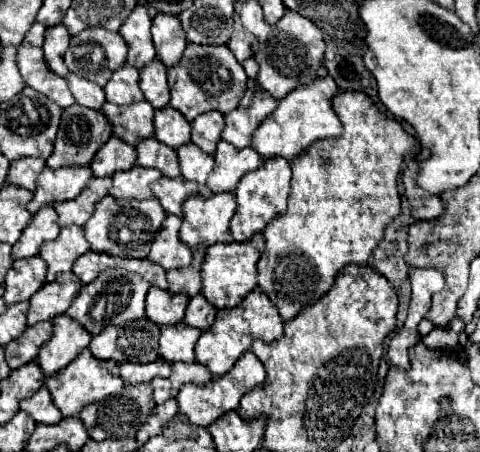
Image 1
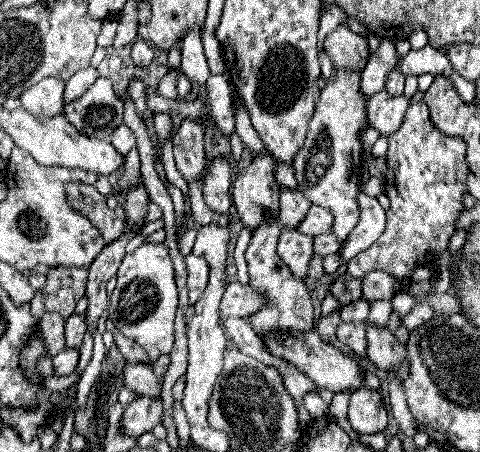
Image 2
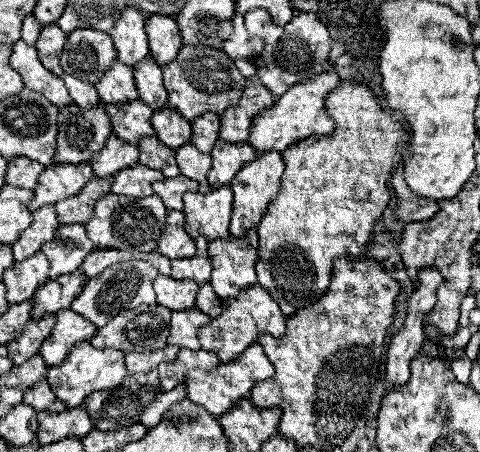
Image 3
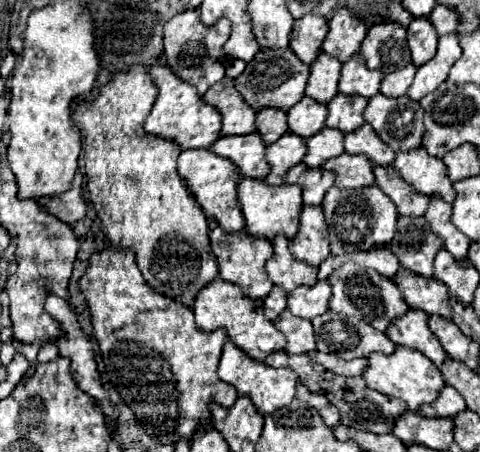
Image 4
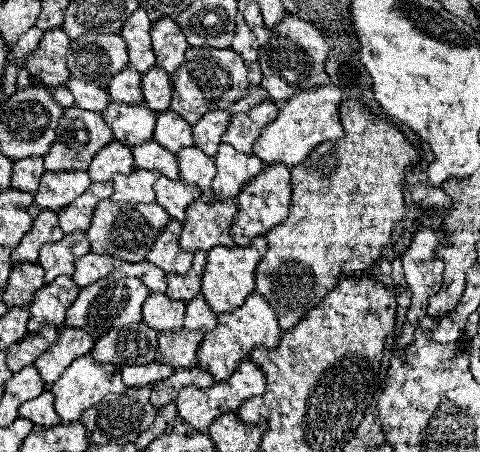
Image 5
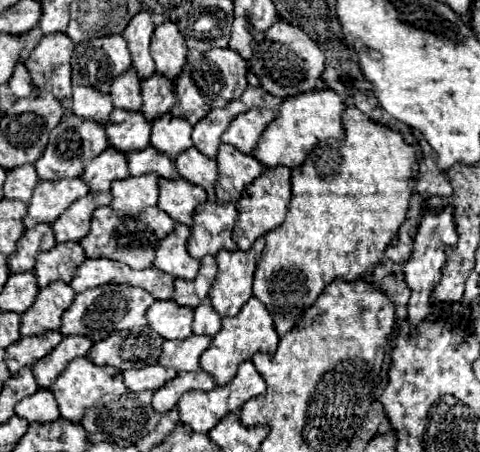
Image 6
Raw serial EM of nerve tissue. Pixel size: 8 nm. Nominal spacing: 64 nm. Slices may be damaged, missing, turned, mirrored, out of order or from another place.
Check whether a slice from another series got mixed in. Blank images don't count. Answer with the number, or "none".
2

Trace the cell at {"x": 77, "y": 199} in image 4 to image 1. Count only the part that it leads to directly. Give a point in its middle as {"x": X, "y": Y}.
{"x": 424, "y": 207}

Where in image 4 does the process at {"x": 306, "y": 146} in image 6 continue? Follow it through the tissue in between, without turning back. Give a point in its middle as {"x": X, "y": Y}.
{"x": 177, "y": 115}

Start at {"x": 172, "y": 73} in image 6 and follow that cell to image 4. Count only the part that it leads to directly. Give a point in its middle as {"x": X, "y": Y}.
{"x": 308, "y": 34}

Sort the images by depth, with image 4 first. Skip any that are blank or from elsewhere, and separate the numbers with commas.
4, 3, 1, 5, 6

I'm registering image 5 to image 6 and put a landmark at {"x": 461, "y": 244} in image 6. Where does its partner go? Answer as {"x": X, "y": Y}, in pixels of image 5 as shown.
{"x": 458, "y": 249}

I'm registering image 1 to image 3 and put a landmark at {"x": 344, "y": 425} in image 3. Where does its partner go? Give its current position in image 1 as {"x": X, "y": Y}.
{"x": 337, "y": 423}

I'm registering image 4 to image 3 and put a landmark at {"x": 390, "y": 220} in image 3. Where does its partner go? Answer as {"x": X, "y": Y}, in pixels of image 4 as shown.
{"x": 82, "y": 219}

